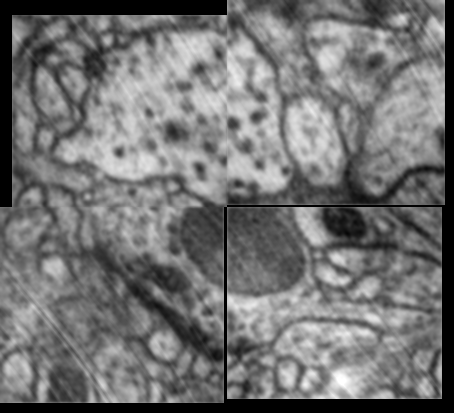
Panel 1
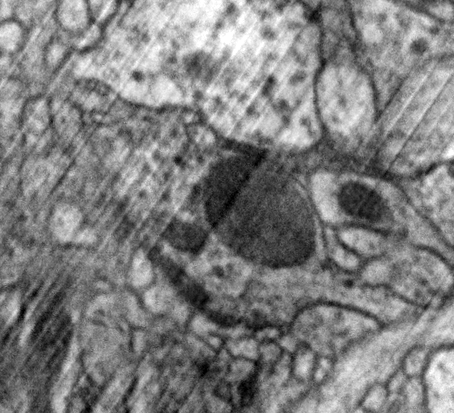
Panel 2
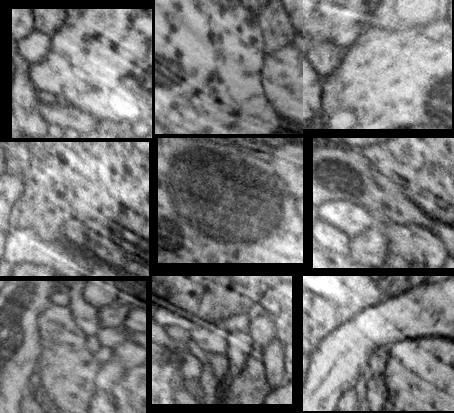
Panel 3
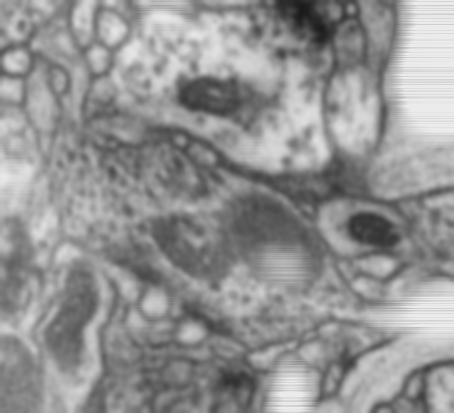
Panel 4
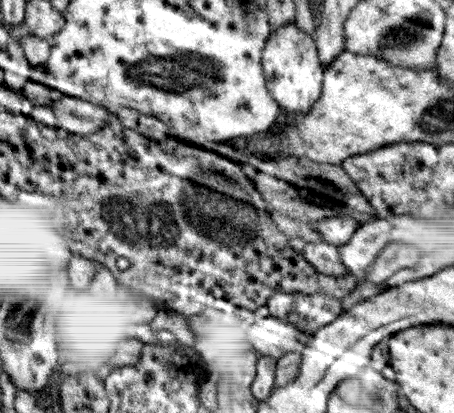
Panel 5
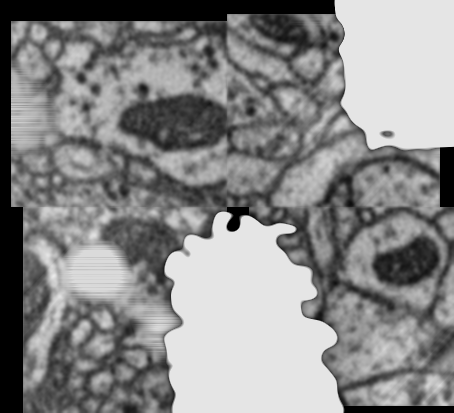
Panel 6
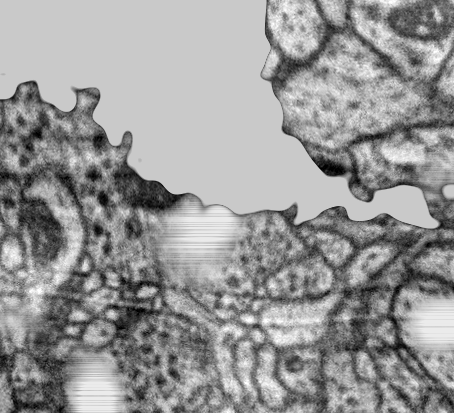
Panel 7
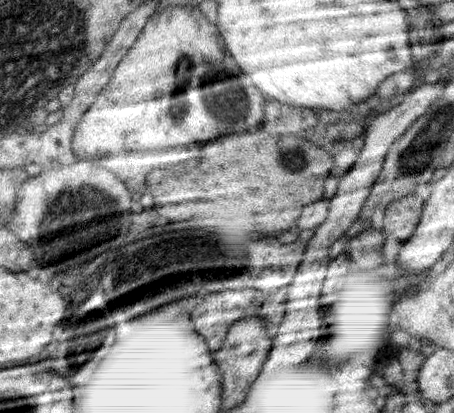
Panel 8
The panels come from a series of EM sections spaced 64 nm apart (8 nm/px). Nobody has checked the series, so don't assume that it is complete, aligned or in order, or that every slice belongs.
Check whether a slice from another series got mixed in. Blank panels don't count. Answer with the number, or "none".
8

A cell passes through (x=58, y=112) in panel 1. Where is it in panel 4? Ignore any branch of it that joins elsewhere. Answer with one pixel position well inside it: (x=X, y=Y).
(x=83, y=13)

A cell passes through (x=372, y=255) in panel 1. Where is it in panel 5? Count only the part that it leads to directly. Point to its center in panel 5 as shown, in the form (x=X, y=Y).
(x=396, y=257)

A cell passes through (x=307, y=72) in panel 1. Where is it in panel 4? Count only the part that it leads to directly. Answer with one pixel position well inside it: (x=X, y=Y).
(x=349, y=39)

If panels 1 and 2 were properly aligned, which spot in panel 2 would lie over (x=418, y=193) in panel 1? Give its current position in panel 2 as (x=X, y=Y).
(x=446, y=182)

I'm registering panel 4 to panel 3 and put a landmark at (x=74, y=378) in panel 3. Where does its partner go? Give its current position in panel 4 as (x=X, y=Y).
(x=134, y=401)

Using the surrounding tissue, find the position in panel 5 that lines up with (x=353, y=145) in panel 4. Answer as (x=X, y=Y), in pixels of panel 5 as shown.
(x=296, y=108)

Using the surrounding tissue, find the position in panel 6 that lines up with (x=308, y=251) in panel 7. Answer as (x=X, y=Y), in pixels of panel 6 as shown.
(x=271, y=108)

